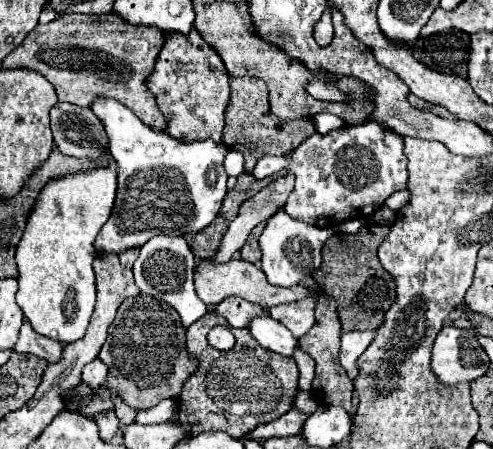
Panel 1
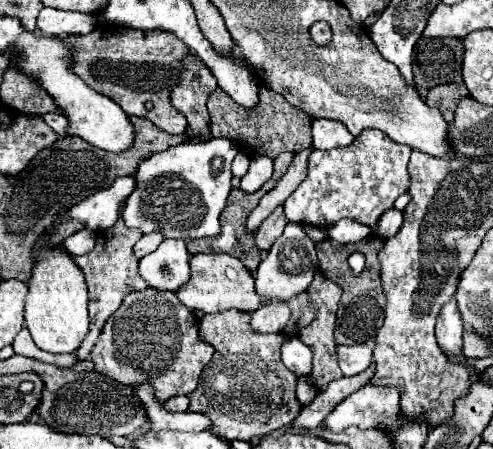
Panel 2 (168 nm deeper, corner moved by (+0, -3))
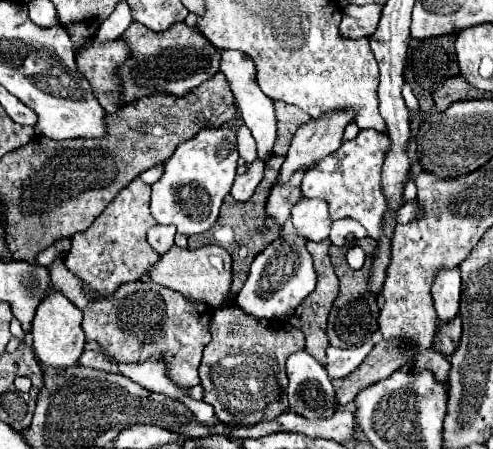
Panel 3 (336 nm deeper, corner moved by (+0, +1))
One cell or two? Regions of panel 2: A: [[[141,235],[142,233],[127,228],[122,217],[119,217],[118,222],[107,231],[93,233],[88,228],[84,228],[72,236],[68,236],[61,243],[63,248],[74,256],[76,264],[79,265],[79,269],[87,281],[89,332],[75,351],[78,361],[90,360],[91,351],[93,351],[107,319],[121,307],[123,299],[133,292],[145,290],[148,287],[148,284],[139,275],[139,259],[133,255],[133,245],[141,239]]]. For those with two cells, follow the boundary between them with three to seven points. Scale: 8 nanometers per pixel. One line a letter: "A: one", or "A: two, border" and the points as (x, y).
A: two, border (96, 233), (92, 248), (74, 257)

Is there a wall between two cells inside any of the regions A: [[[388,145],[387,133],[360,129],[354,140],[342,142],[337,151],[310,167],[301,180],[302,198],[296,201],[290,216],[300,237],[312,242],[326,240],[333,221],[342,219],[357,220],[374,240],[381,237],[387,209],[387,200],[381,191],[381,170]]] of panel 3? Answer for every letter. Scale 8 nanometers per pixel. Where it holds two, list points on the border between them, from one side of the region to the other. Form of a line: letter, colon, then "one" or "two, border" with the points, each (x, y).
A: two, border (302, 197), (321, 197), (326, 202), (329, 215), (333, 220)

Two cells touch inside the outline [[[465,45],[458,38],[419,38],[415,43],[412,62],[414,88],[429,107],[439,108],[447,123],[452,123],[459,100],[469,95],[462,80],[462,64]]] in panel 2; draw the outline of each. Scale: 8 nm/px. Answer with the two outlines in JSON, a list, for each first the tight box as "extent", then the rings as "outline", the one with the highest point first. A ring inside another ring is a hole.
[{"extent":[412,38,465,99],"outline":[[[419,38],[412,62],[414,88],[426,99],[430,88],[441,84],[463,83],[462,64],[465,45],[458,38]]]},{"extent":[426,83,469,123],"outline":[[[464,83],[441,84],[430,88],[426,95],[426,103],[431,108],[439,108],[447,123],[452,123],[459,100],[469,95]]]}]

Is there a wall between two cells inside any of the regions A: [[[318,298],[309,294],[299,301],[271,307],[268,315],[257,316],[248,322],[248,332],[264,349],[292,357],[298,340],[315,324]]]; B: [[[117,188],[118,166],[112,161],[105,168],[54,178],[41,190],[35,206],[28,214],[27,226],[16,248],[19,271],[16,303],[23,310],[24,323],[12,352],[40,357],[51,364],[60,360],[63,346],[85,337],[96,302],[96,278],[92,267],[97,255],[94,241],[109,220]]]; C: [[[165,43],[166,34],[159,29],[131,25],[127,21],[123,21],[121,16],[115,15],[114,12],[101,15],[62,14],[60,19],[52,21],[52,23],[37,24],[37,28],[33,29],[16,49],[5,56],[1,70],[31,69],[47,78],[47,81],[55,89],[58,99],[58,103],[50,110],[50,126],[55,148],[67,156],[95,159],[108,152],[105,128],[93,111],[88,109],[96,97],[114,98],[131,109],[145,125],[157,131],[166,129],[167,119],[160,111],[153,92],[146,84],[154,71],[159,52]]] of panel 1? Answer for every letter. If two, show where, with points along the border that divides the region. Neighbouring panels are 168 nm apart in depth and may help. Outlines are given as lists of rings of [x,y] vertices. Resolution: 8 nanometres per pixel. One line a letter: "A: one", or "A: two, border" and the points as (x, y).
A: two, border (269, 313), (273, 318), (281, 322), (297, 340)
B: two, border (24, 320), (34, 330), (56, 340), (62, 346)
C: two, border (58, 102), (71, 102), (87, 108)

